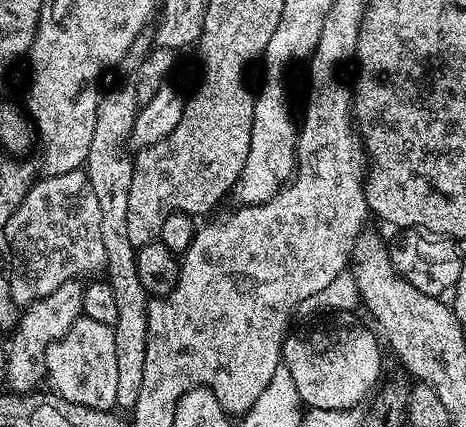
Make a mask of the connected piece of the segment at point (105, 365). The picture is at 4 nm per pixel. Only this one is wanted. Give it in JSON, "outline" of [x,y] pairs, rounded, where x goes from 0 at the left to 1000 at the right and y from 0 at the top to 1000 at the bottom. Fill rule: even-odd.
{"outline":[[[182,740],[163,749],[99,827],[99,885],[124,930],[200,960],[242,963],[249,951],[249,787],[245,766]]]}

